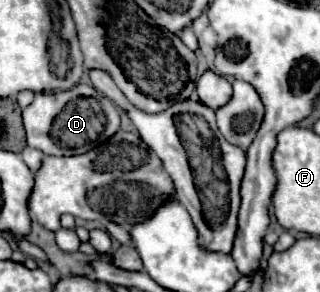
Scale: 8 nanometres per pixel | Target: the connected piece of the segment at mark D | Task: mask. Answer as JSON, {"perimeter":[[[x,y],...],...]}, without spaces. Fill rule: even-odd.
{"perimeter":[[[82,83],[68,89],[68,91],[60,91],[60,93],[36,93],[32,105],[28,105],[22,111],[22,117],[24,117],[26,135],[28,135],[28,145],[34,149],[40,149],[44,155],[80,155],[80,153],[86,153],[86,151],[94,149],[96,145],[104,143],[106,139],[110,139],[120,127],[120,113],[114,107],[114,103],[110,103],[110,99],[100,95],[94,87],[82,85]]]}

